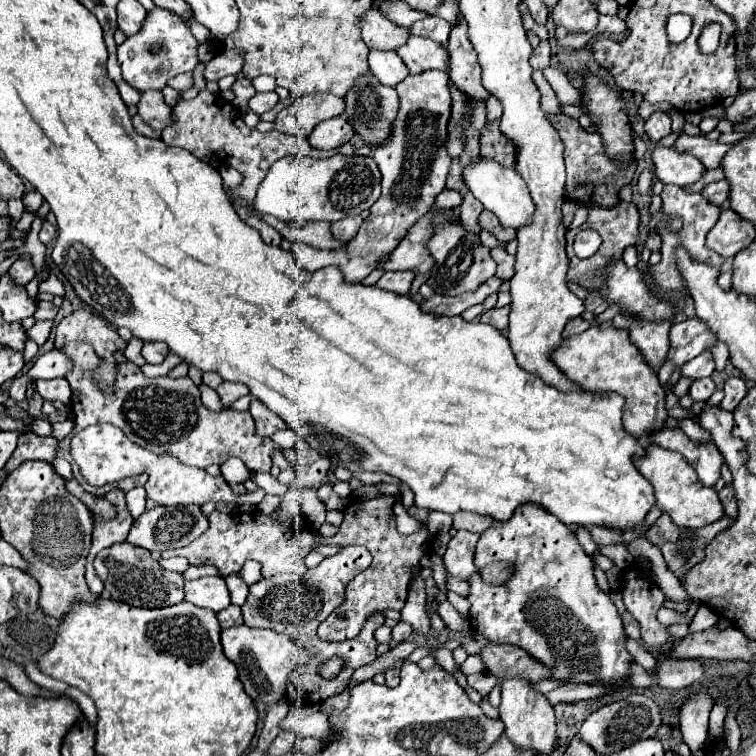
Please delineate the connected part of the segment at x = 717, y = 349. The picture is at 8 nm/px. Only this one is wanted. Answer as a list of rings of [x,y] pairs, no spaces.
[[[718,343],[718,345],[712,345],[710,351],[712,351],[712,355],[714,355],[716,365],[726,365],[726,361],[728,361],[728,357],[730,357],[730,353],[728,353],[728,345]]]

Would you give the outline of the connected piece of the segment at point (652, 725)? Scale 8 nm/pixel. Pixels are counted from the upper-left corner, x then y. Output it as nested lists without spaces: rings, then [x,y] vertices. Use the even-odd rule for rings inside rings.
[[[634,693],[622,701],[614,701],[610,705],[596,709],[584,721],[578,735],[582,741],[588,741],[588,745],[592,745],[592,749],[596,749],[598,755],[610,755],[624,747],[634,745],[640,739],[648,739],[648,737],[656,735],[660,725],[662,725],[662,713],[660,713],[660,707],[654,703],[654,699],[648,695]]]

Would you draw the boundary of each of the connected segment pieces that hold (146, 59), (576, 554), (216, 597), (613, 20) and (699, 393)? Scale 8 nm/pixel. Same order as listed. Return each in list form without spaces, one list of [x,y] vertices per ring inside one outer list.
[[[156,7],[152,13],[148,13],[140,33],[118,45],[118,65],[122,67],[124,81],[134,89],[164,89],[172,77],[190,73],[198,65],[198,47],[200,43],[194,39],[190,27],[180,21],[180,17]]]
[[[522,503],[508,521],[496,521],[486,529],[476,545],[474,563],[478,569],[494,561],[506,561],[512,565],[512,577],[504,585],[490,585],[476,571],[470,581],[468,601],[472,603],[472,629],[494,643],[512,643],[528,651],[534,659],[540,659],[554,673],[552,679],[568,679],[572,683],[594,681],[622,681],[628,675],[632,655],[624,647],[622,619],[610,601],[610,597],[596,585],[594,563],[584,553],[574,531],[566,527],[558,517],[544,511],[536,503]]]
[[[202,577],[194,581],[184,583],[184,593],[186,601],[198,605],[198,607],[208,607],[214,613],[226,609],[230,605],[230,593],[222,577]]]
[[[602,15],[600,23],[596,27],[596,33],[606,33],[606,35],[626,35],[628,33],[628,25],[624,19],[620,17],[608,17]]]
[[[702,377],[702,379],[696,379],[692,385],[690,385],[690,397],[694,399],[694,401],[708,401],[710,399],[710,395],[714,393],[714,389],[716,389],[716,385],[714,385],[714,381],[710,379],[710,377]]]

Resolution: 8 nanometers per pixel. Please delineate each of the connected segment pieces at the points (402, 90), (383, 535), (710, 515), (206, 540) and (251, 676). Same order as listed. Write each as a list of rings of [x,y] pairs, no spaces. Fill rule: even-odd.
[[[424,71],[420,75],[408,75],[396,85],[396,93],[400,97],[400,109],[396,121],[392,123],[390,137],[378,143],[374,149],[374,159],[382,173],[380,199],[370,207],[370,215],[364,219],[358,235],[346,247],[326,251],[304,243],[294,243],[292,253],[300,267],[316,271],[336,265],[342,269],[348,281],[362,281],[366,261],[374,263],[380,257],[390,255],[404,239],[408,229],[432,209],[436,195],[446,187],[446,175],[452,163],[452,157],[446,151],[448,119],[452,107],[448,73]]]
[[[378,497],[370,501],[362,501],[356,505],[348,505],[344,509],[344,521],[338,533],[330,539],[324,539],[328,545],[348,547],[348,545],[364,545],[372,553],[372,563],[368,569],[356,575],[354,583],[346,587],[344,603],[328,615],[328,619],[318,627],[318,637],[324,641],[344,641],[356,637],[366,621],[376,611],[382,609],[402,609],[408,595],[408,583],[412,579],[414,567],[420,567],[420,559],[424,553],[432,549],[432,533],[426,525],[412,535],[402,535],[396,529],[396,517],[392,513],[394,497]]]
[[[648,445],[642,457],[634,457],[634,467],[652,483],[656,507],[660,507],[662,513],[668,513],[672,523],[676,523],[676,527],[696,529],[714,523],[722,517],[722,505],[718,493],[710,487],[700,485],[700,481],[696,481],[696,473],[688,469],[688,463],[678,453],[666,451],[658,445]]]
[[[278,509],[272,515],[264,515],[260,511],[254,513],[220,513],[212,511],[210,527],[194,539],[190,545],[182,549],[164,551],[162,557],[182,555],[190,561],[190,565],[216,565],[220,575],[226,577],[242,569],[248,559],[262,563],[262,577],[272,577],[278,573],[304,573],[304,559],[314,543],[314,533],[306,531],[306,527],[298,527],[290,523],[290,513]]]
[[[248,625],[240,627],[230,627],[222,631],[222,647],[226,657],[236,663],[240,681],[246,687],[246,693],[256,701],[256,703],[272,703],[278,699],[284,699],[288,693],[288,683],[290,675],[298,669],[308,665],[308,661],[314,657],[312,651],[296,647],[292,637],[284,633],[276,633],[272,629],[254,629]]]

